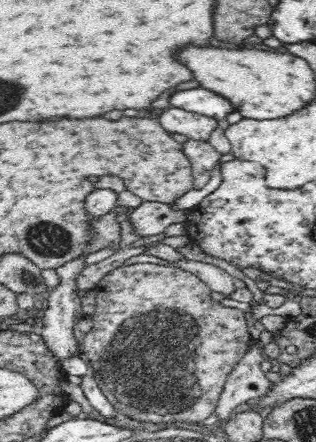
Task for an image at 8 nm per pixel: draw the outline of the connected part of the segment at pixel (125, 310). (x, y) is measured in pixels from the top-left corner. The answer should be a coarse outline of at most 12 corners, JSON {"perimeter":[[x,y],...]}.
{"perimeter":[[175,266],[98,281],[82,357],[118,413],[201,423],[244,311]]}

